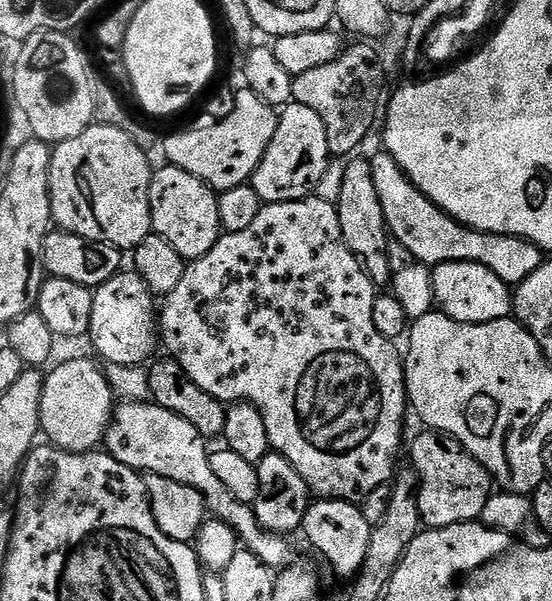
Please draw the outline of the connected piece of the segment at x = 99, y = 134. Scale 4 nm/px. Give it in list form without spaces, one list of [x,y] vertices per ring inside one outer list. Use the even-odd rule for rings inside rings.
[[[93,125],[78,137],[67,139],[52,147],[50,161],[50,201],[52,221],[61,231],[69,231],[78,237],[86,237],[95,243],[109,243],[121,252],[131,252],[148,235],[153,234],[150,217],[150,181],[154,170],[148,164],[149,156],[120,127]]]

